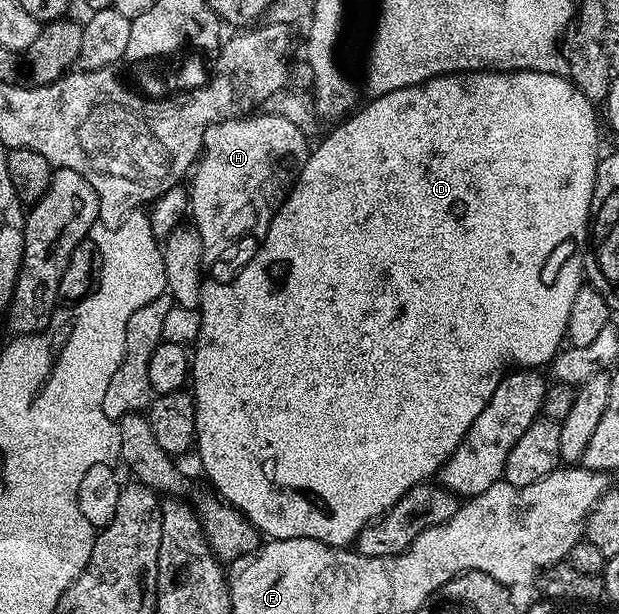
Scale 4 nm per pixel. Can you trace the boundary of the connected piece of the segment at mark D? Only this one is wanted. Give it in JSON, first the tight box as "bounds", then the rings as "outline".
{"bounds":[191,70,599,548],"outline":[[[482,70],[482,71],[480,71],[480,72],[458,72],[458,73],[456,73],[456,74],[442,74],[442,75],[441,75],[441,77],[440,77],[440,78],[429,78],[429,79],[427,79],[427,81],[426,81],[426,82],[420,82],[420,83],[419,83],[419,84],[418,84],[418,85],[417,85],[417,86],[408,86],[408,87],[407,87],[407,88],[399,88],[399,89],[398,89],[398,90],[396,90],[396,91],[395,91],[395,92],[387,92],[387,93],[386,93],[386,94],[378,94],[378,95],[376,95],[376,96],[373,96],[373,97],[370,97],[370,98],[369,98],[369,99],[368,99],[368,100],[369,100],[369,101],[370,101],[370,102],[369,102],[369,103],[367,103],[367,104],[366,104],[366,106],[365,106],[365,107],[363,107],[363,108],[362,108],[362,110],[361,110],[361,111],[359,111],[359,112],[358,112],[358,114],[353,114],[353,113],[350,113],[350,114],[349,114],[349,115],[348,115],[348,117],[346,117],[346,118],[345,118],[345,119],[344,119],[344,121],[345,121],[345,120],[346,120],[346,122],[345,122],[345,123],[343,123],[343,124],[342,124],[342,126],[337,126],[337,127],[335,127],[335,128],[334,128],[334,130],[333,130],[333,131],[331,131],[331,132],[330,132],[330,134],[329,134],[329,135],[327,135],[327,136],[326,136],[326,138],[325,138],[325,139],[323,139],[323,140],[322,140],[322,142],[321,142],[321,143],[319,143],[319,144],[318,144],[318,146],[316,146],[316,145],[314,145],[314,146],[313,146],[313,147],[312,147],[312,150],[311,150],[311,153],[310,153],[310,156],[309,156],[309,158],[308,158],[308,159],[307,159],[307,160],[306,160],[306,161],[305,161],[305,162],[304,162],[304,163],[303,163],[303,165],[302,165],[302,167],[301,167],[301,169],[300,169],[300,171],[299,171],[299,173],[298,173],[298,175],[297,175],[297,177],[296,177],[296,179],[295,179],[295,181],[294,181],[294,182],[293,182],[293,183],[292,183],[292,186],[291,186],[291,189],[290,189],[290,190],[289,190],[289,191],[288,191],[288,193],[286,193],[286,196],[285,196],[285,200],[284,200],[284,202],[282,202],[282,203],[281,203],[281,207],[279,207],[279,208],[278,208],[278,210],[277,210],[277,213],[276,213],[276,214],[274,214],[274,215],[273,215],[273,219],[271,219],[271,221],[270,221],[270,222],[269,222],[269,223],[268,223],[268,224],[267,224],[267,229],[266,229],[266,230],[269,230],[269,231],[267,231],[267,232],[266,232],[266,234],[265,234],[265,239],[263,239],[263,240],[262,240],[262,242],[261,242],[261,247],[259,247],[259,248],[258,248],[258,250],[257,250],[257,251],[255,251],[255,252],[254,252],[254,254],[253,254],[253,259],[251,259],[251,260],[250,260],[250,262],[249,262],[249,263],[247,263],[247,264],[246,264],[246,266],[245,266],[245,267],[243,267],[243,268],[242,268],[242,270],[241,270],[241,271],[239,271],[239,272],[238,272],[238,274],[237,274],[237,275],[235,275],[235,276],[234,276],[234,278],[233,278],[233,279],[231,279],[231,280],[230,280],[230,282],[209,282],[209,281],[206,281],[206,282],[205,282],[205,283],[204,283],[204,285],[202,285],[202,287],[201,287],[201,305],[200,305],[200,307],[199,307],[199,309],[200,309],[200,312],[201,312],[201,327],[200,327],[200,328],[199,328],[199,336],[198,336],[198,337],[197,337],[197,341],[196,341],[196,343],[195,343],[195,345],[194,345],[194,346],[193,346],[193,347],[192,347],[192,350],[191,350],[191,393],[192,393],[192,396],[193,396],[193,403],[194,403],[194,404],[195,404],[195,408],[196,408],[196,409],[197,409],[197,411],[196,411],[196,412],[195,412],[195,424],[196,424],[196,425],[197,425],[197,436],[196,436],[196,439],[195,439],[195,451],[196,451],[196,450],[197,450],[197,454],[198,454],[198,456],[199,456],[199,457],[201,457],[201,466],[202,466],[202,468],[203,468],[203,469],[205,469],[205,472],[206,472],[206,474],[207,474],[207,475],[208,475],[208,476],[209,476],[209,478],[210,478],[210,480],[211,480],[211,481],[213,481],[213,486],[214,486],[214,488],[215,488],[215,489],[217,489],[217,490],[218,490],[218,491],[217,491],[217,490],[214,490],[214,491],[216,491],[216,493],[217,493],[217,494],[218,494],[218,495],[220,495],[220,497],[221,497],[221,498],[222,498],[222,499],[224,499],[224,501],[226,501],[226,502],[228,502],[228,503],[229,503],[229,505],[231,505],[231,506],[233,506],[233,507],[234,507],[234,508],[236,508],[236,510],[238,510],[238,511],[239,511],[239,513],[240,513],[240,514],[242,514],[242,515],[243,515],[243,517],[244,517],[244,518],[246,518],[246,519],[247,519],[247,520],[248,520],[248,522],[250,522],[250,524],[252,524],[252,525],[253,525],[253,526],[256,526],[256,527],[257,527],[257,529],[258,529],[258,531],[260,531],[260,533],[261,533],[261,534],[262,534],[262,535],[264,535],[264,537],[265,537],[265,538],[266,538],[266,539],[269,539],[269,540],[276,540],[276,539],[278,539],[278,538],[314,538],[314,539],[315,539],[315,541],[316,541],[316,542],[322,542],[322,543],[323,543],[323,544],[327,544],[327,545],[328,545],[328,546],[335,546],[335,547],[338,547],[338,548],[345,548],[345,547],[348,547],[348,546],[349,546],[349,545],[350,545],[350,544],[353,544],[353,543],[356,543],[356,541],[357,541],[357,533],[358,533],[358,532],[359,532],[359,531],[361,531],[361,530],[362,530],[362,529],[363,529],[363,527],[364,527],[364,526],[368,526],[368,525],[369,525],[369,523],[370,523],[370,522],[376,522],[376,521],[377,521],[377,519],[378,519],[378,518],[380,518],[380,517],[381,517],[381,515],[382,515],[382,514],[384,514],[384,513],[385,513],[385,511],[387,511],[387,510],[392,510],[392,508],[393,508],[393,506],[394,506],[394,504],[396,504],[396,502],[397,502],[397,501],[398,501],[398,500],[399,500],[399,499],[401,499],[401,497],[402,497],[402,496],[404,496],[404,495],[405,495],[405,494],[408,494],[408,493],[410,493],[410,491],[412,491],[412,490],[413,490],[413,489],[414,489],[414,488],[417,488],[417,487],[420,487],[420,486],[421,486],[421,485],[422,485],[422,483],[424,483],[424,482],[425,482],[425,481],[426,481],[426,480],[429,480],[429,479],[432,479],[432,478],[429,478],[429,477],[431,477],[431,476],[432,476],[432,474],[433,474],[433,477],[434,477],[434,475],[436,475],[436,474],[437,474],[437,473],[438,473],[438,471],[440,471],[440,469],[441,469],[441,465],[442,465],[442,464],[443,464],[443,463],[445,463],[445,460],[446,460],[446,459],[447,459],[447,458],[449,458],[449,457],[450,457],[450,456],[451,456],[451,455],[452,455],[452,454],[453,454],[453,453],[454,453],[454,452],[455,452],[455,448],[456,448],[456,447],[457,447],[457,445],[458,445],[458,444],[459,444],[459,443],[460,443],[460,442],[461,442],[461,441],[462,441],[462,440],[463,440],[463,436],[464,436],[464,435],[465,435],[465,433],[466,433],[466,432],[467,432],[467,431],[469,431],[469,429],[470,429],[470,428],[471,428],[471,424],[475,424],[475,420],[476,420],[476,419],[477,419],[477,417],[478,417],[478,416],[479,416],[479,412],[483,412],[483,408],[484,408],[484,407],[485,407],[485,405],[487,405],[487,403],[488,403],[488,402],[489,402],[489,401],[490,401],[490,400],[491,400],[491,396],[492,396],[492,395],[493,395],[493,393],[494,393],[494,392],[495,392],[495,388],[496,388],[496,387],[497,387],[497,385],[498,385],[498,384],[500,384],[500,382],[501,382],[501,380],[502,380],[502,377],[503,377],[503,371],[504,371],[504,370],[505,370],[505,369],[506,369],[506,367],[505,367],[505,368],[504,368],[504,366],[505,366],[505,362],[509,362],[509,361],[513,361],[513,362],[514,362],[514,364],[515,364],[515,365],[514,365],[514,367],[517,367],[517,368],[541,368],[541,365],[543,365],[543,364],[544,364],[544,362],[545,362],[545,365],[546,365],[546,364],[549,364],[549,363],[552,363],[552,361],[553,361],[553,359],[554,359],[554,357],[555,357],[555,355],[556,355],[556,354],[557,354],[557,353],[558,353],[558,351],[560,351],[560,350],[561,350],[561,349],[562,349],[562,346],[563,346],[563,343],[564,343],[564,342],[565,342],[565,341],[566,341],[566,338],[567,338],[567,335],[566,335],[566,332],[565,332],[565,329],[566,329],[566,328],[567,328],[567,320],[568,320],[568,319],[569,319],[569,317],[570,317],[570,316],[571,316],[571,303],[572,303],[572,302],[573,302],[573,301],[574,301],[574,300],[575,300],[575,292],[579,292],[579,288],[580,288],[580,287],[581,287],[581,286],[582,286],[582,284],[583,284],[583,275],[584,275],[584,274],[585,274],[585,273],[586,273],[586,270],[587,270],[587,258],[586,258],[586,254],[587,254],[587,243],[588,243],[588,242],[589,242],[589,241],[590,241],[590,238],[591,238],[591,211],[592,211],[592,209],[593,209],[593,189],[594,189],[594,188],[595,188],[595,180],[596,180],[596,179],[597,179],[597,164],[598,164],[598,161],[599,161],[599,153],[598,153],[598,154],[597,154],[597,114],[596,114],[596,112],[595,112],[595,111],[593,111],[593,110],[596,110],[596,109],[595,109],[595,106],[594,106],[594,103],[592,103],[592,102],[589,102],[589,101],[587,101],[587,100],[586,100],[586,99],[585,99],[585,98],[584,98],[584,97],[583,97],[583,96],[582,96],[582,94],[581,94],[581,91],[580,91],[580,90],[578,90],[578,89],[577,89],[577,87],[576,87],[576,86],[574,86],[574,85],[573,85],[573,83],[572,83],[572,82],[570,82],[570,81],[569,81],[569,79],[568,79],[568,77],[565,77],[565,76],[562,76],[562,75],[560,75],[560,74],[544,74],[544,73],[543,73],[543,72],[535,72],[535,71],[534,71],[534,70],[515,70],[515,71],[512,71],[512,72],[494,72],[494,71],[492,71],[492,70]]]}

